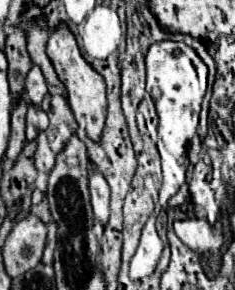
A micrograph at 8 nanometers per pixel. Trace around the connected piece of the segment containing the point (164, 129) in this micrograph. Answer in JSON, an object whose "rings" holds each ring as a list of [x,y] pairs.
{"rings":[[[159,41],[159,43],[153,43],[145,56],[145,67],[146,91],[153,97],[155,107],[157,107],[157,115],[159,115],[159,141],[157,141],[157,149],[161,153],[161,163],[163,163],[163,187],[159,191],[159,205],[163,207],[167,203],[167,199],[173,197],[179,191],[179,187],[185,183],[185,171],[189,167],[187,151],[189,151],[191,139],[196,134],[199,123],[201,104],[208,86],[208,68],[199,59],[199,55],[189,45],[185,45],[183,41]]]}

